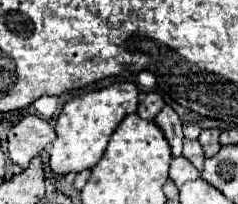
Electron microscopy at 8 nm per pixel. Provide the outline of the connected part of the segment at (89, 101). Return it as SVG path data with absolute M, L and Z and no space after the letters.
M114 82L108 88L70 98L56 120L56 140L50 150L50 168L60 176L94 168L106 150L110 134L128 114L134 114L136 110L138 86L134 82Z

